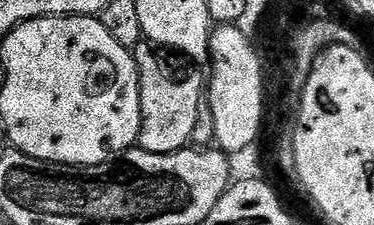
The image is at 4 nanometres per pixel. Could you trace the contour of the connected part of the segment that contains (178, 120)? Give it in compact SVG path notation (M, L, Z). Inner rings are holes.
M143 42L135 49L135 59L139 78L141 79L141 139L139 147L144 152L151 154L171 154L180 148L190 147L195 134L195 122L199 122L199 106L207 96L207 80L201 76L172 76L161 65L161 60L156 56L154 45Z

